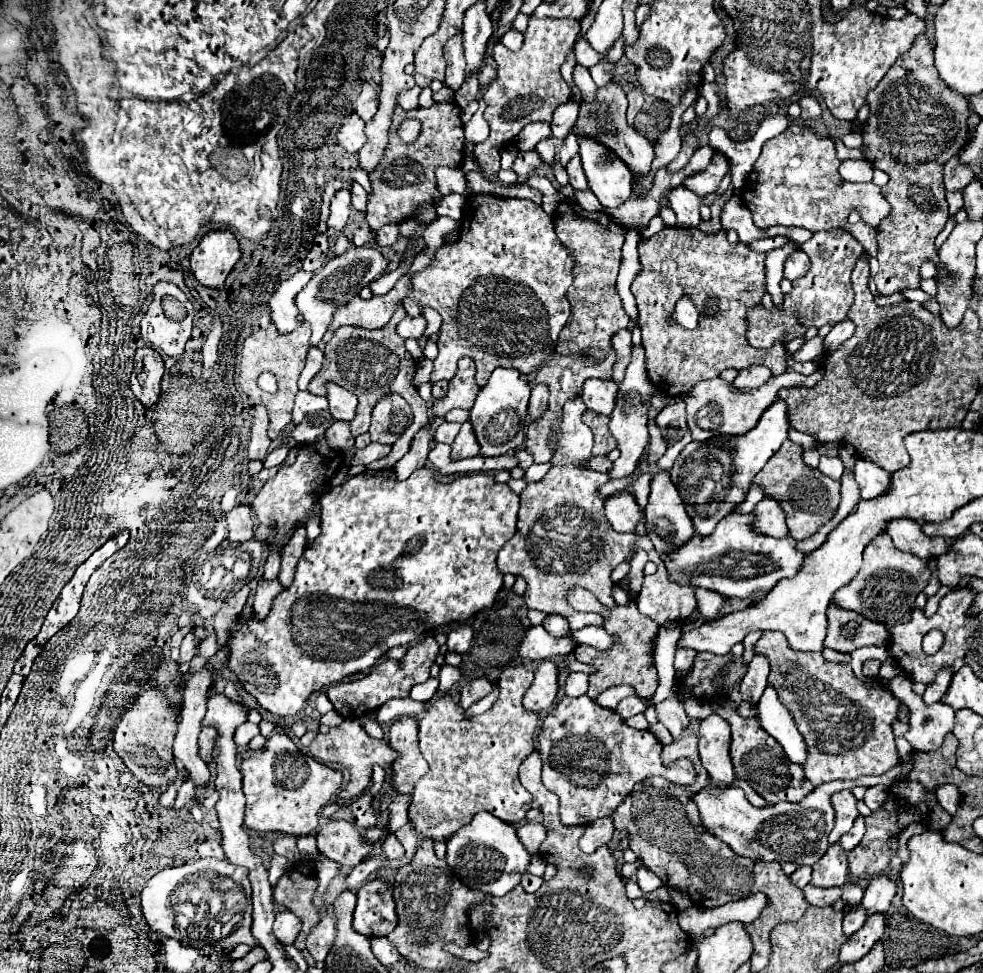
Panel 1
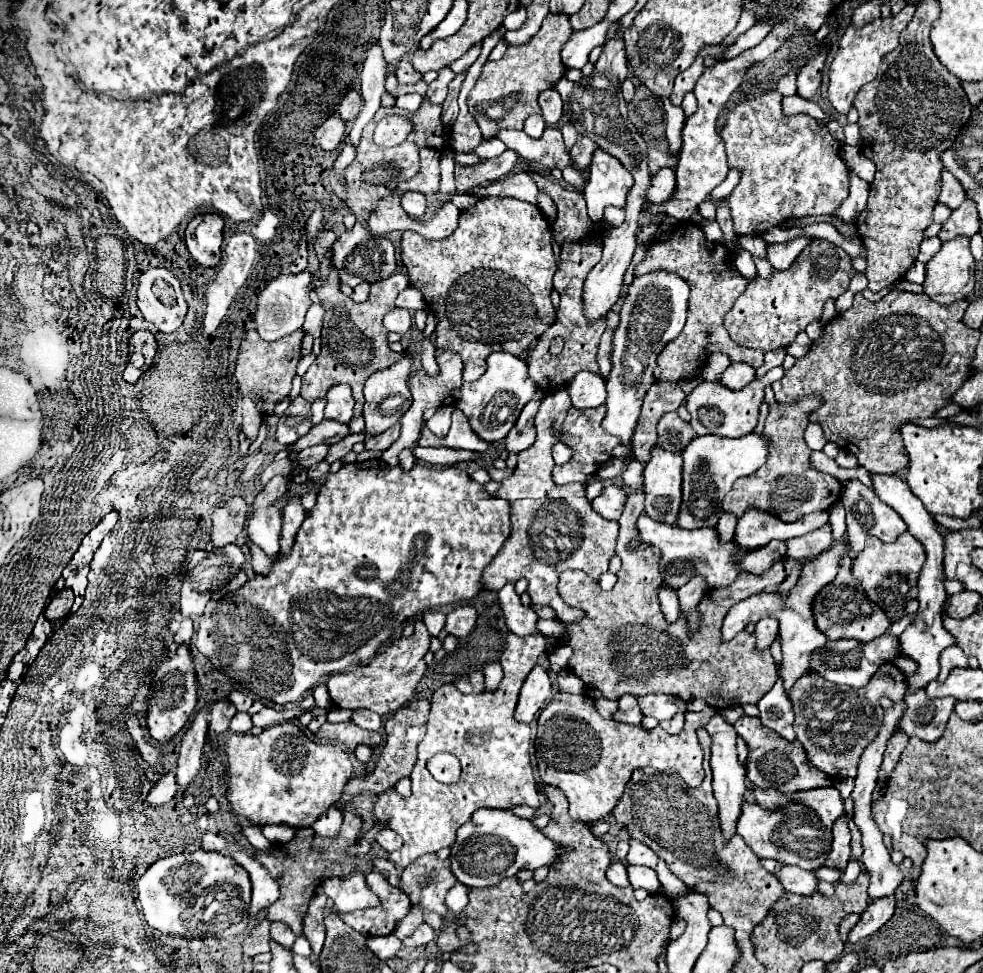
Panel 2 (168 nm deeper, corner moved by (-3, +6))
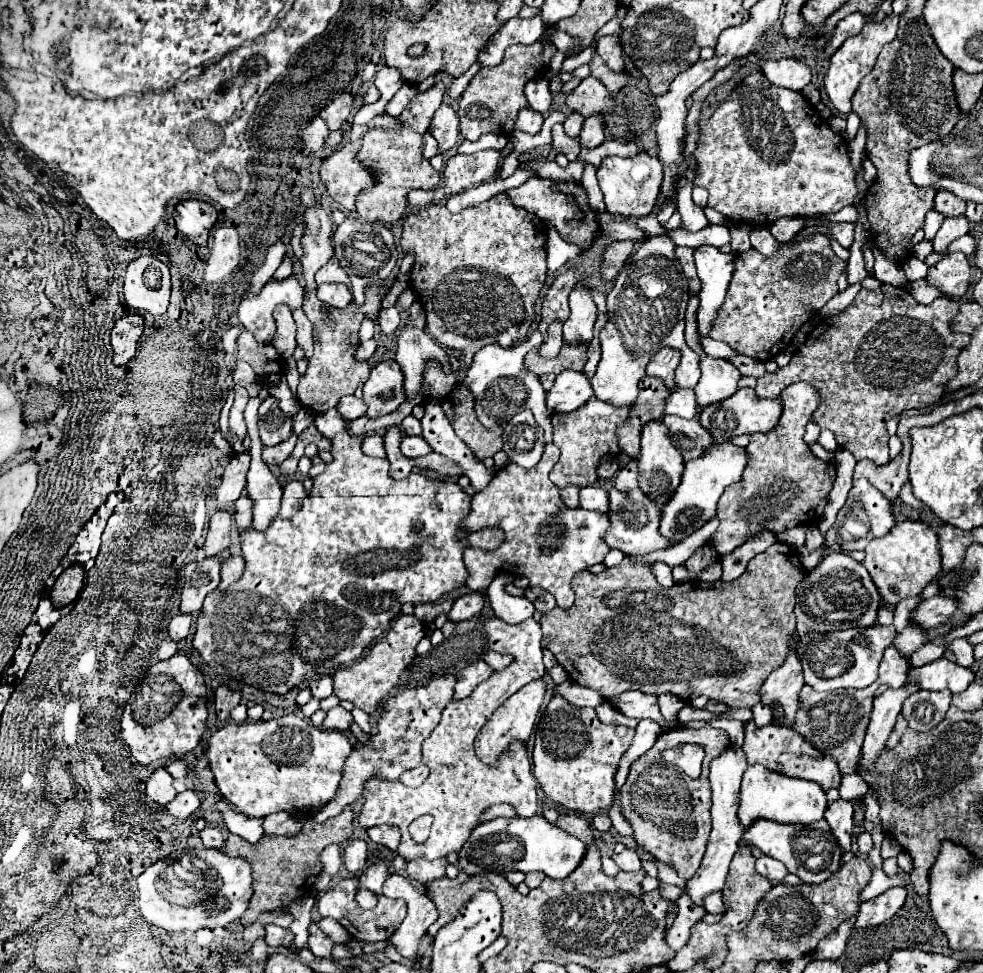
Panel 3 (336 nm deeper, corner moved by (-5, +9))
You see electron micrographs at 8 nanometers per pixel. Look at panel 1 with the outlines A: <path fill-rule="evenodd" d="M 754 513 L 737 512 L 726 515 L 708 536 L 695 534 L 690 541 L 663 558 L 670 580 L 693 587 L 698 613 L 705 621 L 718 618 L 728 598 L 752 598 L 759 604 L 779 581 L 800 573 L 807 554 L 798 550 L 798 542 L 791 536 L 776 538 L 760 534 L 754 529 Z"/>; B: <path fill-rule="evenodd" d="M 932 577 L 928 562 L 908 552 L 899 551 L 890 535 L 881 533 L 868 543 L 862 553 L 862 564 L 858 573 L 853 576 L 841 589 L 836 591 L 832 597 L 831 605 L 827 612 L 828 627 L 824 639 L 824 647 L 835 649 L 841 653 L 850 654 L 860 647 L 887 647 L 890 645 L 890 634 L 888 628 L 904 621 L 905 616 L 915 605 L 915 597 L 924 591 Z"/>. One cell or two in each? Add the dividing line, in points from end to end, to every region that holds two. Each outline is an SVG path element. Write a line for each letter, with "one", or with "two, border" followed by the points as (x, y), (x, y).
A: two, border (694, 588), (697, 586), (710, 588), (727, 598)
B: two, border (831, 602), (841, 608), (853, 610), (871, 620), (880, 621), (888, 627)

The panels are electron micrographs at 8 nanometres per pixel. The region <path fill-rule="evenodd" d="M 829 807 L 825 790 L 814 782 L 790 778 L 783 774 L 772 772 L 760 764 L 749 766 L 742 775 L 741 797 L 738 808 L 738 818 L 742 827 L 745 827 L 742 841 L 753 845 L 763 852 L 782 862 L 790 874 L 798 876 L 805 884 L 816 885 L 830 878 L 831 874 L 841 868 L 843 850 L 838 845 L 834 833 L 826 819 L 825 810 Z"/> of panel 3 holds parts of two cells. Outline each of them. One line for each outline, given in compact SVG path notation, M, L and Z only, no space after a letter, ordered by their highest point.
M760 764L749 766L742 775L741 797L738 818L742 827L747 827L756 819L772 820L781 824L813 824L824 819L825 810L829 807L825 790L814 782L790 778L772 772Z
M756 819L745 827L741 840L760 849L765 856L782 862L790 874L798 876L805 884L820 884L841 868L843 850L826 819L813 824L781 824L772 820Z

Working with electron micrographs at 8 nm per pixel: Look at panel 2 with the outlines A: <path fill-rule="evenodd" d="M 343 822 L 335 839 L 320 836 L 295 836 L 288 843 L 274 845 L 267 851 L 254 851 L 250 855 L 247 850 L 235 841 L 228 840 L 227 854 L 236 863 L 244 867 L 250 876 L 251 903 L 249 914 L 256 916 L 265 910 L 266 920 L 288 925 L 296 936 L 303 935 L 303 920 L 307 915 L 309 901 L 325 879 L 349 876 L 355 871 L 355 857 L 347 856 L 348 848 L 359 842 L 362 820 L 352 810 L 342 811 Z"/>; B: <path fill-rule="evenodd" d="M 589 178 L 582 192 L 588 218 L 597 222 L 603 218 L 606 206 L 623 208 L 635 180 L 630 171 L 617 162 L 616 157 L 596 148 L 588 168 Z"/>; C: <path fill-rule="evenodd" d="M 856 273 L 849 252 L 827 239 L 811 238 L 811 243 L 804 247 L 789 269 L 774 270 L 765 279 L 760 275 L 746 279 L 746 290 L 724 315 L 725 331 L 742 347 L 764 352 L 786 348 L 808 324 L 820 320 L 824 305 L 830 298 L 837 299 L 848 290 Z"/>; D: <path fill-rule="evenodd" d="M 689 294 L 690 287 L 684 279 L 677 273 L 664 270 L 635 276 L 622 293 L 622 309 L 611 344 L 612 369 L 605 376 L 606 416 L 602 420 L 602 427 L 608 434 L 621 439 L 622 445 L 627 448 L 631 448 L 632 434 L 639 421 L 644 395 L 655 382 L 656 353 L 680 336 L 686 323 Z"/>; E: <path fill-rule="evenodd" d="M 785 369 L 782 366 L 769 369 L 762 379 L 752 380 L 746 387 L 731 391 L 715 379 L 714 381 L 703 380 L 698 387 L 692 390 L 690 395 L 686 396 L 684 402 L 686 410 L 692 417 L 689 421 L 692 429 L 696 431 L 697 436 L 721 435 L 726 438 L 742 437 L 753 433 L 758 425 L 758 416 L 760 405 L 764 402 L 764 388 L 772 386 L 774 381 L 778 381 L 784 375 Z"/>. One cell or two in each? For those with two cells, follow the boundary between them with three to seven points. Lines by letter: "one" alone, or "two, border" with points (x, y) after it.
A: two, border (252, 856), (266, 869), (278, 885), (277, 898), (265, 910)
B: one
C: one
D: one
E: one

